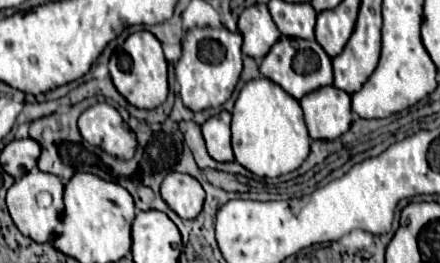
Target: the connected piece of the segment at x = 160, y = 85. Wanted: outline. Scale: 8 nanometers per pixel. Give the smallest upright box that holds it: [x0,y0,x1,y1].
[109,31,169,109]

